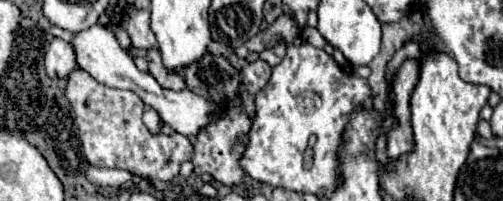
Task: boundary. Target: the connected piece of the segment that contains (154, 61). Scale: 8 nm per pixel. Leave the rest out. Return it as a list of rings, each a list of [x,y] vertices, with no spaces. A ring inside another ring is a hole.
[[[150,48],[146,54],[146,60],[150,64],[150,74],[156,78],[156,82],[162,88],[170,88],[170,90],[184,90],[184,78],[178,72],[170,72],[160,58],[160,52],[156,48]]]

